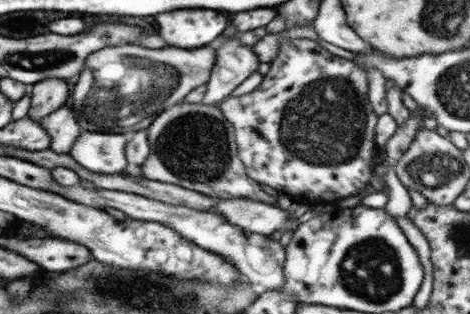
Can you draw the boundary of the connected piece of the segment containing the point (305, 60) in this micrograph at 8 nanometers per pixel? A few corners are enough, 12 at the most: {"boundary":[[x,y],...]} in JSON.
{"boundary":[[283,39],[218,105],[245,173],[299,201],[375,167],[368,72]]}

